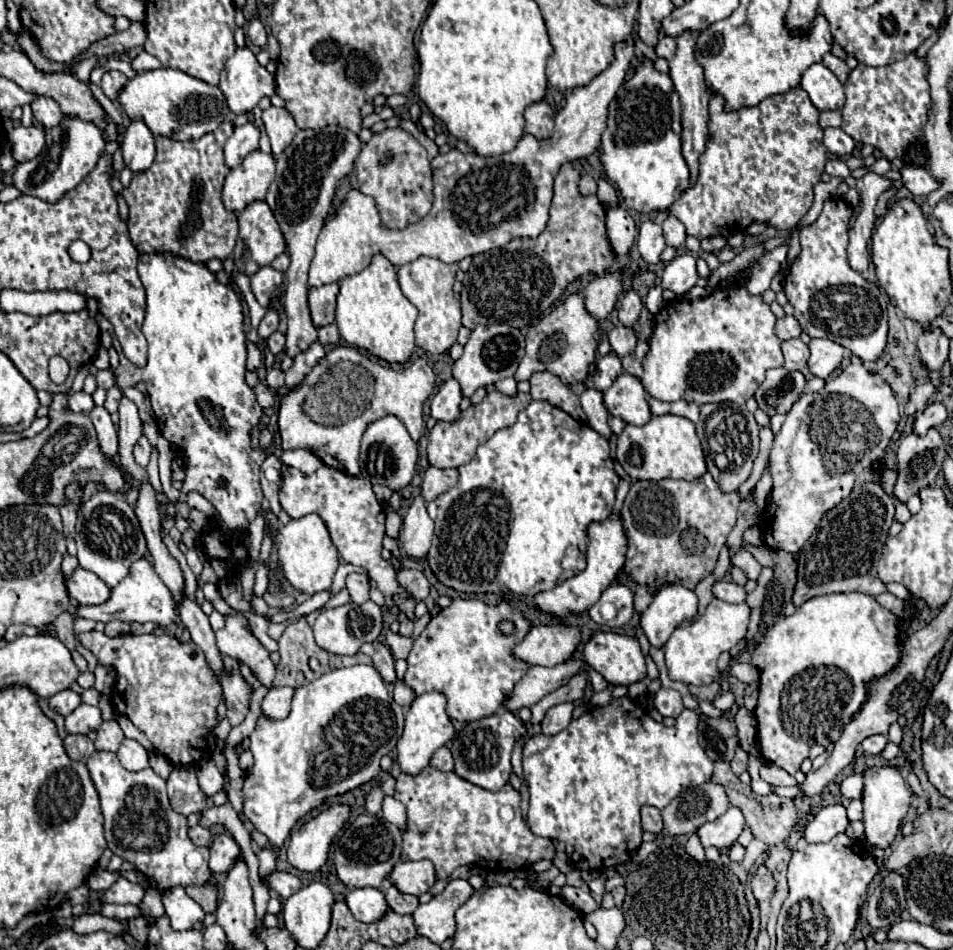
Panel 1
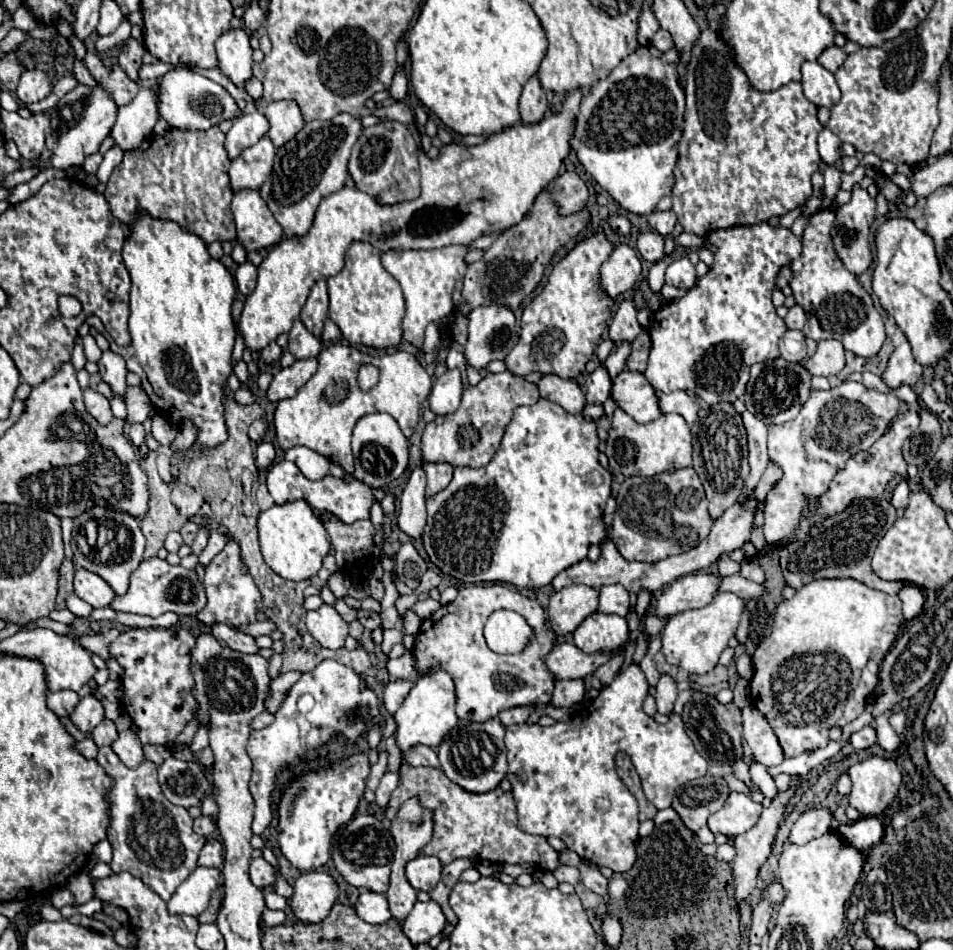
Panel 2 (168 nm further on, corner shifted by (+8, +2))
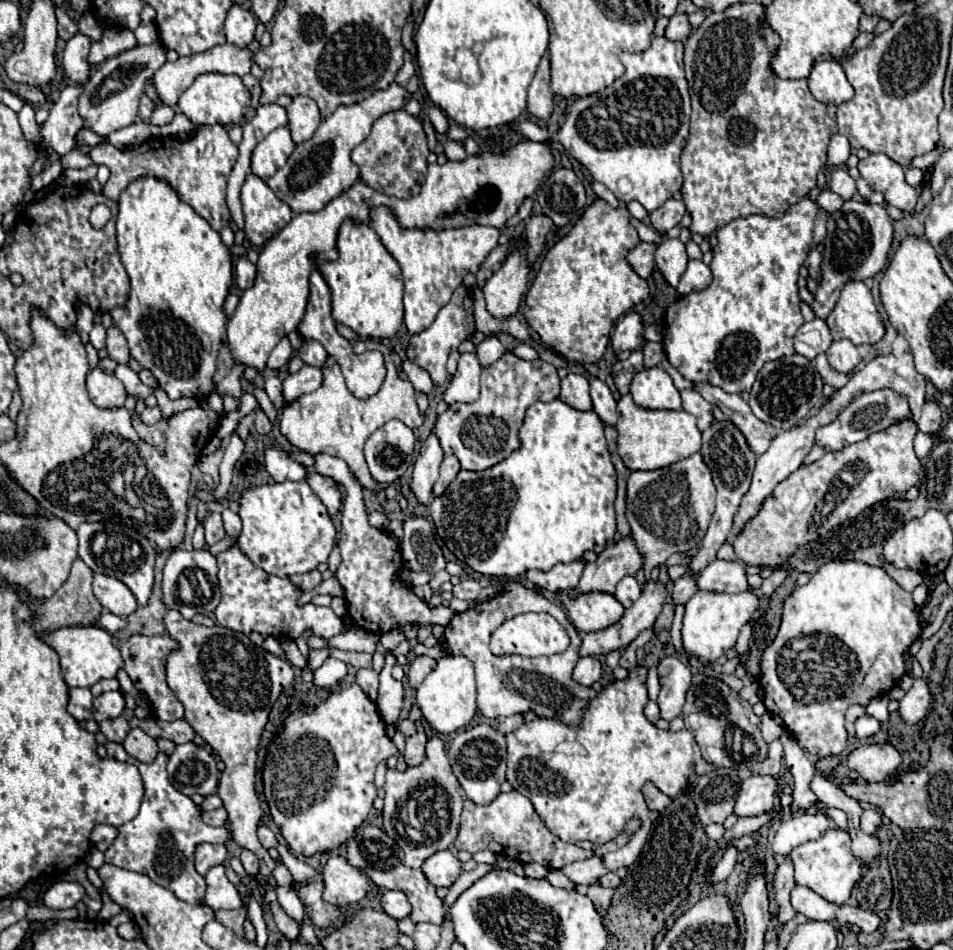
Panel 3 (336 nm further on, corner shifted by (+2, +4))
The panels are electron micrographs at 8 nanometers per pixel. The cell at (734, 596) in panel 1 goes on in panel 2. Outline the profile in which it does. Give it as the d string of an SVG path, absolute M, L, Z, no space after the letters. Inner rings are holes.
M739 574L735 576L727 576L723 578L721 582L721 592L733 592L745 600L753 600L753 598L759 598L763 594L763 584L757 584L757 582L751 582Z

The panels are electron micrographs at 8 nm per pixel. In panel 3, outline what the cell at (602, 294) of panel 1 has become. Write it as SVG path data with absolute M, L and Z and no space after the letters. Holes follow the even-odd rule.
M639 242L629 254L627 254L627 262L629 266L635 270L635 274L639 278L649 278L651 270L653 270L653 262L655 262L655 244L647 244L647 242Z

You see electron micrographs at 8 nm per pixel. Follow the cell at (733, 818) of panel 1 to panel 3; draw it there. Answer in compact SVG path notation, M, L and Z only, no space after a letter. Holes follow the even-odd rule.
M753 774L741 784L733 814L743 816L761 816L775 808L775 794L777 794L777 782L773 776L757 776Z

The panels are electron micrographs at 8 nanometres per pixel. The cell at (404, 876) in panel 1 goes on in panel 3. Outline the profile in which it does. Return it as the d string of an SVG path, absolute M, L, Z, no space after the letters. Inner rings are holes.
M441 850L429 856L423 862L421 870L433 886L451 886L461 874L461 862L455 858L451 850Z

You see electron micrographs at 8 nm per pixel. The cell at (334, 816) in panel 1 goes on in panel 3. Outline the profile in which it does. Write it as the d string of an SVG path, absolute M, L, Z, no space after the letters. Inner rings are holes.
M357 684L337 688L315 710L295 712L287 718L283 732L271 740L269 756L263 768L263 782L273 822L279 826L293 854L311 858L317 852L335 852L355 834L355 830L369 816L377 796L373 782L375 768L391 754L397 754L397 748L385 734L383 718L379 716L377 706Z

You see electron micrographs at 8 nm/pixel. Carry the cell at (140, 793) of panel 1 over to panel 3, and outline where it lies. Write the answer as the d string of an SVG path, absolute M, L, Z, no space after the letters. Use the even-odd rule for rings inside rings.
M107 742L105 746L107 746L107 756L121 760L121 762L135 764L145 784L145 796L141 800L139 814L131 822L119 828L115 842L105 852L105 862L125 868L125 870L147 874L153 882L171 890L179 900L201 904L203 894L205 894L205 880L201 874L197 874L195 864L193 864L195 848L203 842L223 844L229 838L227 828L215 828L215 826L205 824L201 820L201 810L193 804L193 800L183 796L181 792L175 792L175 788L171 788L167 780L167 770L165 770L167 766L165 754L159 752L151 764L143 764L131 758L121 744Z

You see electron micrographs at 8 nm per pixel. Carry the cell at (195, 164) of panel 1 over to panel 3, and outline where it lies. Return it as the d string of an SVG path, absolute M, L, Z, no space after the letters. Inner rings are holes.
M199 126L191 138L179 140L175 136L169 138L153 138L143 142L141 146L119 150L111 144L97 147L95 150L95 164L107 166L111 170L111 178L103 186L103 194L111 200L119 200L121 192L141 176L157 176L159 180L167 182L179 198L189 204L199 216L203 216L213 230L223 230L231 222L231 212L225 202L227 178L237 158L237 146L229 140L227 130L223 126Z

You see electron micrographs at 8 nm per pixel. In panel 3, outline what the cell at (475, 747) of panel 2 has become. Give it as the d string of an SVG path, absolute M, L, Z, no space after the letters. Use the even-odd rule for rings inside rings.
M479 724L475 728L457 732L453 742L449 744L447 754L449 754L449 764L469 800L477 804L489 804L499 794L499 786L505 782L507 742L497 728L489 724Z

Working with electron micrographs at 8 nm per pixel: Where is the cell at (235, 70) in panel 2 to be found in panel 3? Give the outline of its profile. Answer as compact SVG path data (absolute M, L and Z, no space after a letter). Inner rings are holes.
M235 4L225 20L225 36L229 44L235 44L239 48L247 48L253 42L253 32L255 32L257 20L253 12L243 10L239 4Z

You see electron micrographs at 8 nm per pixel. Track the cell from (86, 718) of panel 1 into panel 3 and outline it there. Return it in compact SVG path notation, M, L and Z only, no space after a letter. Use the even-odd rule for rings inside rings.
M105 692L93 700L93 720L103 722L107 718L121 716L125 708L121 692Z

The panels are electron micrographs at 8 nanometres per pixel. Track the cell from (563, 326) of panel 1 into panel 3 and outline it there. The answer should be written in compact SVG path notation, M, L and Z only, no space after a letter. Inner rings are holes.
M595 200L579 218L579 222L571 228L571 232L547 252L537 278L527 292L523 308L525 320L529 328L539 334L539 344L543 350L555 352L569 364L595 364L603 358L615 320L621 314L629 312L635 304L649 298L647 280L635 276L625 260L627 252L639 242L641 240L635 228L629 224L629 212L625 206L611 208L605 200Z

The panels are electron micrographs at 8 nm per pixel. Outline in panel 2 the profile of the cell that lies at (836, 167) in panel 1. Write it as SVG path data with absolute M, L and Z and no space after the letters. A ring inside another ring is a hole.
M827 166L823 176L825 176L825 186L823 186L825 198L833 200L837 190L839 190L839 186L841 186L841 170L837 166Z

